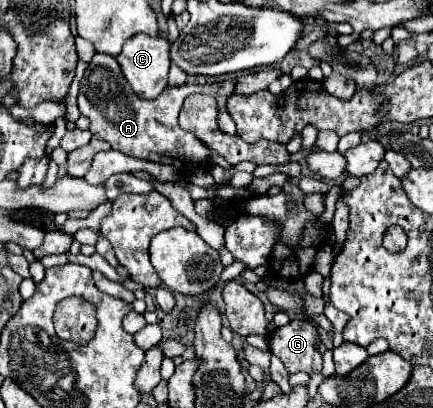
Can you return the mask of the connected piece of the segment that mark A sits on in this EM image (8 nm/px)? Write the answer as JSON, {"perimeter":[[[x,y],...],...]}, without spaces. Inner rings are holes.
{"perimeter":[[[104,54],[94,56],[94,60],[90,62],[88,76],[90,74],[92,76],[102,74],[102,82],[94,84],[88,78],[82,80],[82,88],[78,94],[78,108],[84,116],[90,118],[90,132],[100,140],[110,142],[112,150],[120,150],[128,156],[144,158],[144,160],[152,160],[152,162],[160,162],[160,164],[174,164],[174,166],[182,168],[182,174],[186,174],[188,170],[192,170],[198,164],[210,162],[208,148],[200,140],[196,140],[190,132],[182,130],[178,124],[178,114],[180,114],[184,98],[190,92],[198,92],[198,86],[190,88],[188,84],[184,84],[184,86],[176,86],[176,88],[166,88],[158,98],[142,100],[130,90],[116,60],[110,56],[104,56]],[[106,82],[116,82],[116,84],[108,84],[110,92],[106,96],[100,96]],[[94,86],[98,86],[98,94],[94,94],[94,90],[90,94],[90,88],[94,88]],[[112,88],[116,88],[116,94],[112,94]]]}

